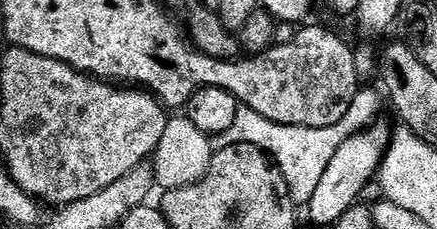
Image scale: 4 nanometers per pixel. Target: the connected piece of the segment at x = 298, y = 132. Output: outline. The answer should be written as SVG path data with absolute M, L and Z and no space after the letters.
M359 89L352 101L352 109L348 109L348 113L344 113L344 121L336 121L336 125L328 125L324 129L282 127L278 123L260 117L260 113L256 113L252 109L239 106L232 129L228 129L228 133L213 136L210 144L214 151L228 149L228 145L240 145L241 143L256 145L261 151L265 151L273 159L274 166L280 169L286 182L286 190L295 204L309 205L312 201L312 193L316 193L316 185L320 185L320 177L324 177L324 169L328 169L332 157L336 157L336 149L340 149L340 145L344 145L344 141L348 141L348 137L366 130L379 118L379 92L375 91Z

